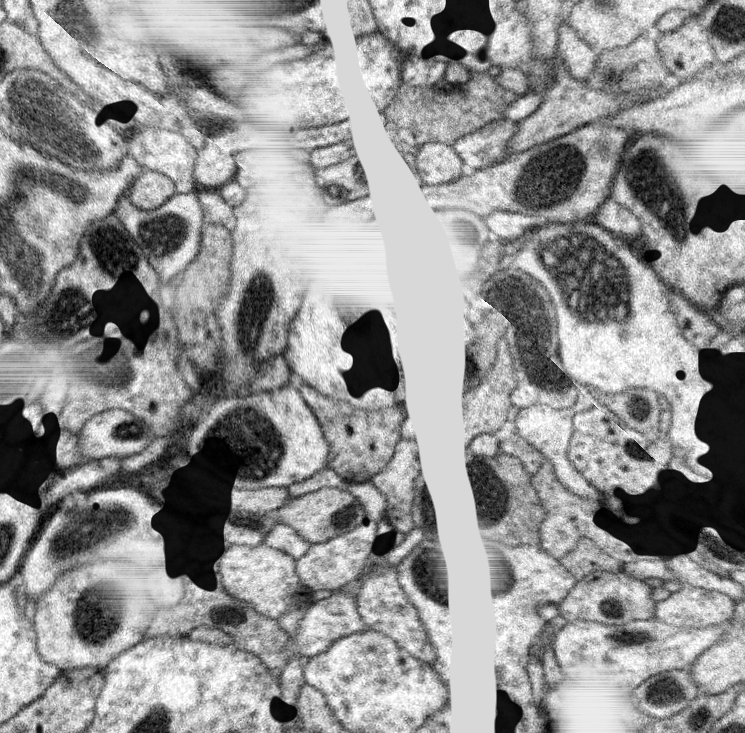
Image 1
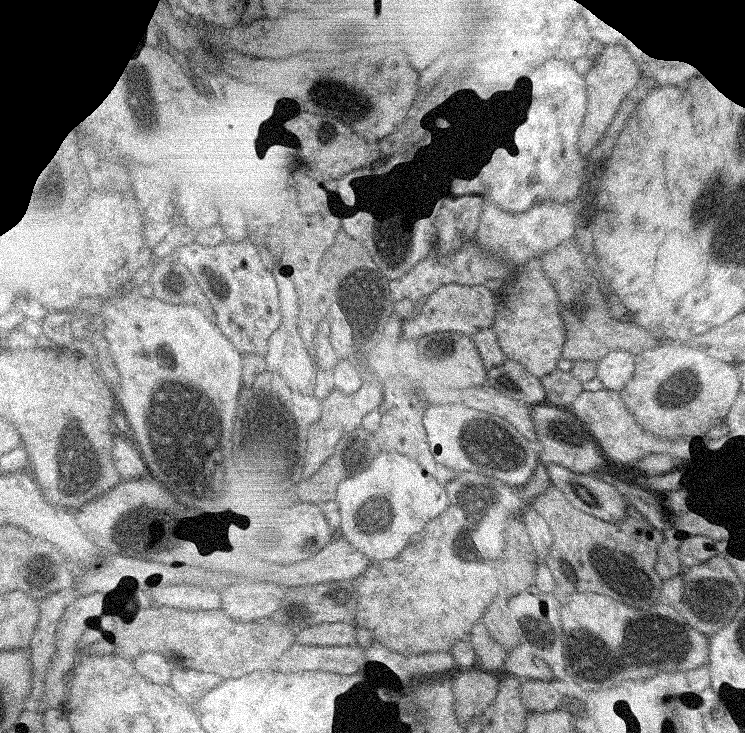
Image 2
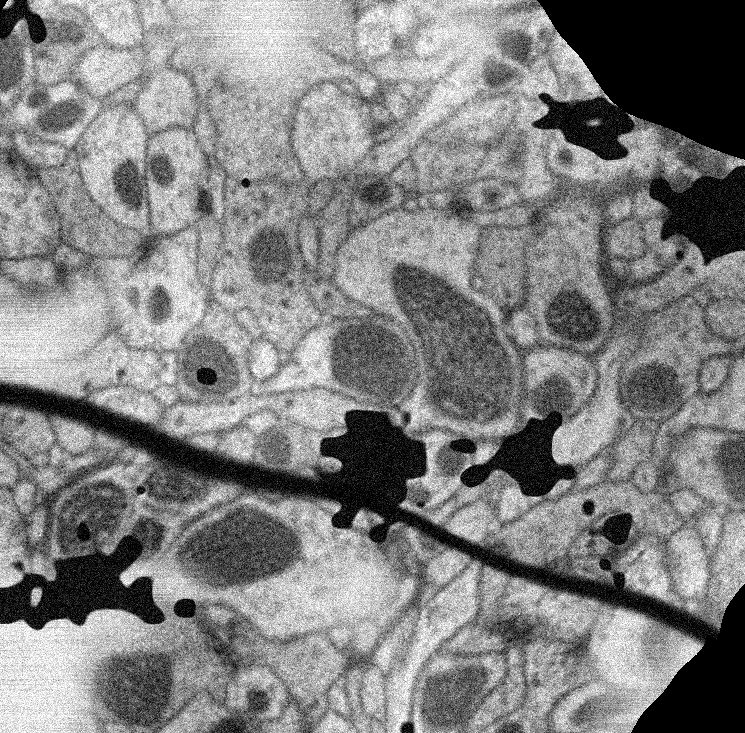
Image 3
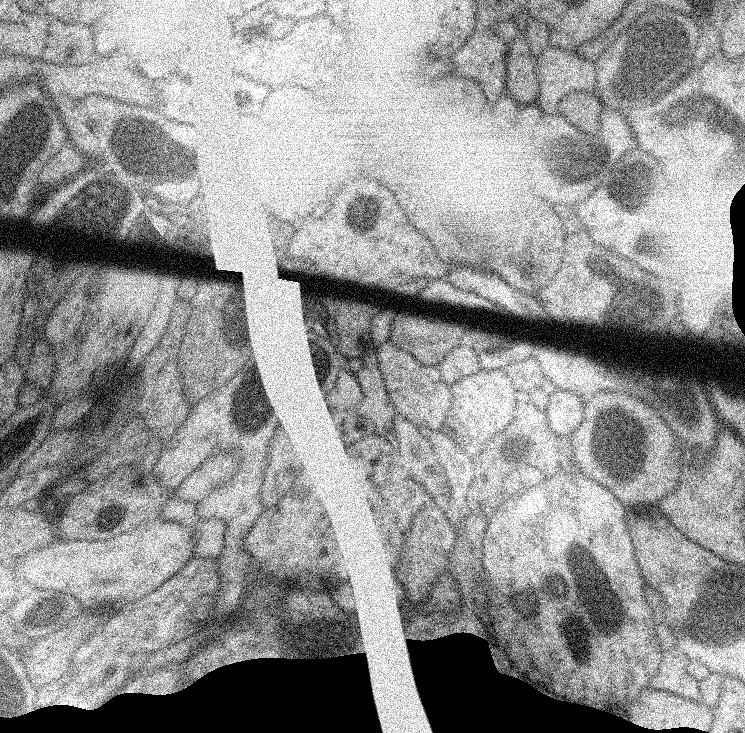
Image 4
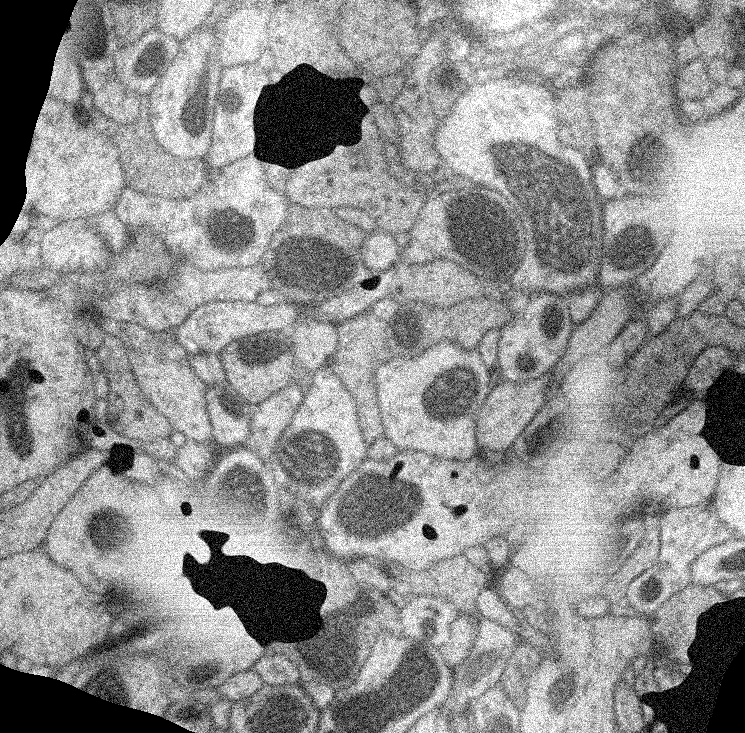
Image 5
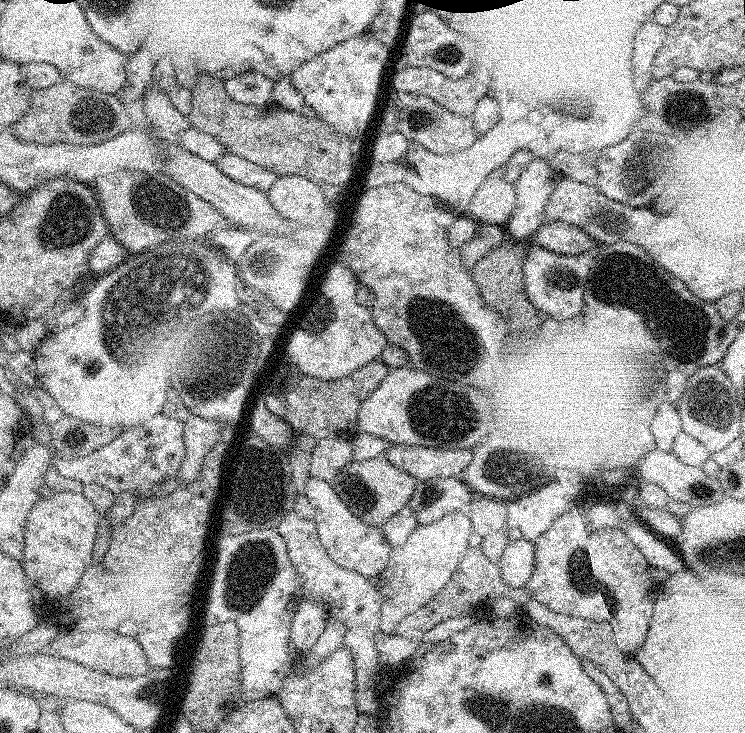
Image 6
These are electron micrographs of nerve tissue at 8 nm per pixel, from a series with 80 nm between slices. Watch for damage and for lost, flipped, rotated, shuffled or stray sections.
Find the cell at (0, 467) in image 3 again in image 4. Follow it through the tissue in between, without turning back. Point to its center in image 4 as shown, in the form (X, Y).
(564, 411)

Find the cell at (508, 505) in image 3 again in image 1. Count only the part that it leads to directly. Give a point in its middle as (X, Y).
(488, 146)

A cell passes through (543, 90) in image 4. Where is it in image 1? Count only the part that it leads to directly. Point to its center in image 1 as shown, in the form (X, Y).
(168, 153)

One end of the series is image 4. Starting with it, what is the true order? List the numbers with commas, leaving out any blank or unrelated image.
4, 1, 2, 6, 5, 3

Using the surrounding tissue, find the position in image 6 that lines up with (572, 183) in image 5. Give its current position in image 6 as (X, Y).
(131, 288)

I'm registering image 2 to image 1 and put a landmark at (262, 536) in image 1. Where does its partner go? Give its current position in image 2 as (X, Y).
(505, 369)

